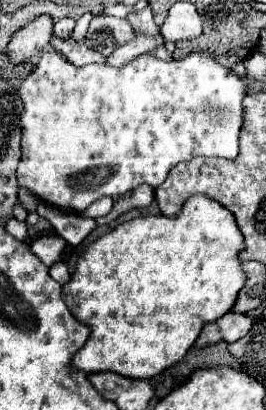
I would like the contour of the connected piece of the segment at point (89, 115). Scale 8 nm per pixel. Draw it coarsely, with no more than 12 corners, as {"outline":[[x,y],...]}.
{"outline":[[211,51],[19,85],[19,187],[85,211],[235,159],[249,83]]}

